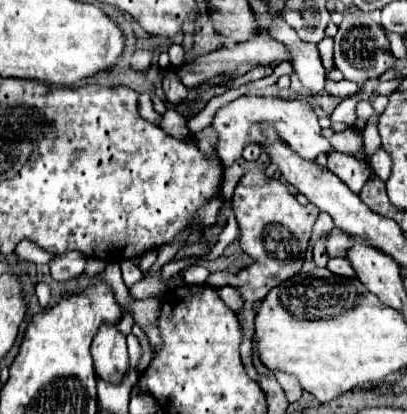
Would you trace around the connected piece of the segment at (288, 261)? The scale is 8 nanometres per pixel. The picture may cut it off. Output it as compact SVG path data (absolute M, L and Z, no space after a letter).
M253 160L245 162L245 174L241 176L235 194L231 198L233 212L239 224L239 242L245 254L249 254L255 262L241 270L239 274L229 275L228 280L220 282L220 272L211 273L207 284L213 287L233 286L239 288L245 308L239 312L239 320L243 326L243 344L241 344L241 358L247 368L247 374L257 372L253 366L253 302L263 300L265 294L279 286L283 280L295 276L303 266L303 256L307 252L307 240L311 236L311 228L319 216L319 208L313 204L301 206L297 198L287 190L287 186L277 180L269 178L267 172Z

